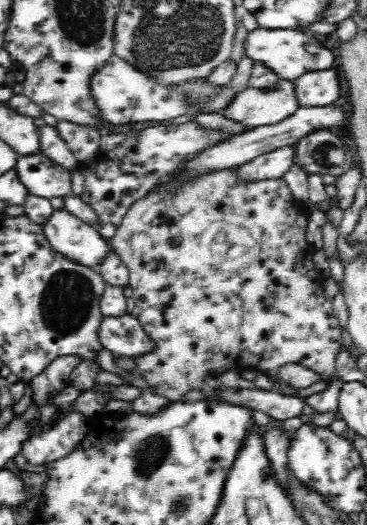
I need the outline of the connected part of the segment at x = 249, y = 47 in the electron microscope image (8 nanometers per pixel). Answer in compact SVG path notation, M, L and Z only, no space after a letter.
M256 28L248 31L244 40L244 54L254 63L274 71L282 79L293 81L305 72L328 70L335 67L334 55L329 46L323 45L312 34L292 29Z

